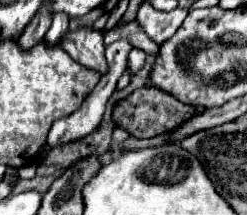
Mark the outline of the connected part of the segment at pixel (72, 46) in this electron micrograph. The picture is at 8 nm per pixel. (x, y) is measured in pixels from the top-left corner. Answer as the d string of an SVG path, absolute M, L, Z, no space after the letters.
M86 27L86 29L78 29L74 33L68 33L62 39L62 47L66 49L66 53L76 63L80 63L80 65L84 65L88 69L94 69L94 71L98 71L102 75L108 71L100 31L94 31L90 27Z

